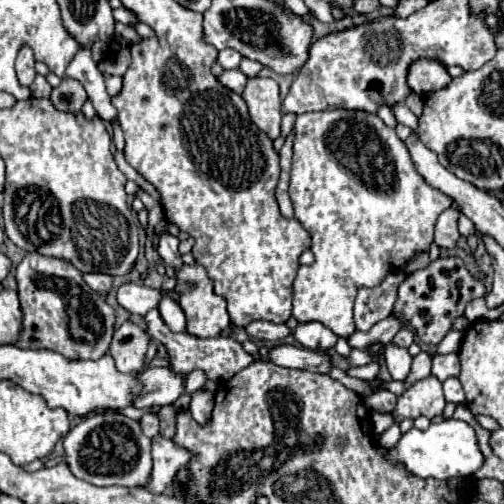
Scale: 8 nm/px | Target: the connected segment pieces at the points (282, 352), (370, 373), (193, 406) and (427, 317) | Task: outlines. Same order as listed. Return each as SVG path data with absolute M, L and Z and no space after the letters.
M292 344L272 346L268 360L282 368L298 368L298 370L310 370L320 374L328 374L328 368L330 368L328 356L308 350L304 346L292 346Z
M377 361L371 362L368 365L361 367L352 367L347 370L347 374L352 377L357 377L363 380L372 380L378 376L379 364Z
M200 388L200 390L196 390L196 392L192 394L192 398L190 398L190 408L188 408L188 410L192 412L192 416L194 416L196 422L206 424L206 422L210 420L212 408L214 408L214 394L212 394L212 392Z
M440 256L432 260L426 268L408 274L398 286L398 302L394 304L394 314L406 314L406 326L410 326L420 342L440 344L450 332L452 322L464 316L464 308L470 300L486 296L486 286L482 280L474 278L460 256Z

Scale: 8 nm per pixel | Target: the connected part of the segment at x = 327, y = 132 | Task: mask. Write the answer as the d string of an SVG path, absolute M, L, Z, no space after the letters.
M322 110L322 112L308 112L308 114L300 114L296 120L296 138L294 138L294 156L292 156L292 170L290 170L290 200L294 204L294 218L308 230L308 234L312 236L312 254L314 254L314 264L312 266L302 266L298 270L298 276L294 280L294 310L292 316L300 322L322 322L326 328L330 328L336 336L344 336L348 338L354 330L352 330L352 306L354 306L354 298L358 288L362 286L378 286L384 276L392 270L398 270L408 258L412 258L414 252L418 250L428 250L430 244L434 242L434 224L436 218L452 206L452 198L446 196L444 192L432 188L430 184L426 184L426 180L418 174L410 152L406 150L406 144L396 136L394 128L388 128L378 114L366 114L362 110Z

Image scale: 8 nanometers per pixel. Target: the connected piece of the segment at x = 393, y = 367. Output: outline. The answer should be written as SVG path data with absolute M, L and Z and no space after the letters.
M388 344L388 348L386 348L386 364L388 364L390 376L394 380L406 380L406 376L410 372L410 366L412 366L412 356L408 354L406 348L398 348L398 346Z

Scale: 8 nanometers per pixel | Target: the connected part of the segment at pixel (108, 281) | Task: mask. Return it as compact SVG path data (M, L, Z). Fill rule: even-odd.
M84 274L84 280L94 292L100 294L108 294L112 288L112 276L108 274Z

